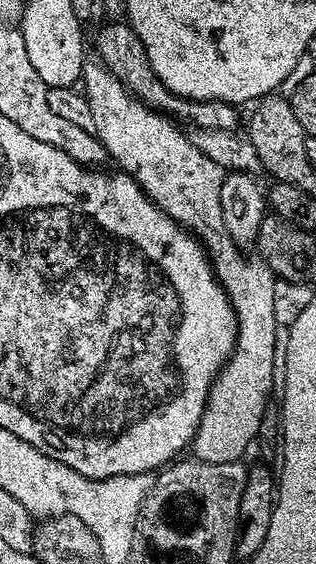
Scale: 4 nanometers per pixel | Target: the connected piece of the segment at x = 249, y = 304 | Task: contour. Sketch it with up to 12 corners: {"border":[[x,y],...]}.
{"border":[[104,64],[79,84],[118,169],[201,241],[237,315],[191,452],[241,460],[279,368],[278,279],[223,226],[226,169]]}

